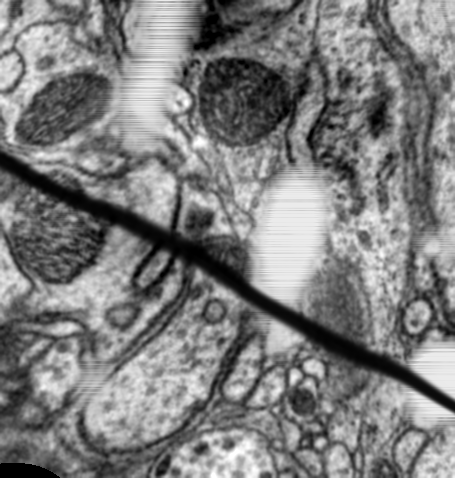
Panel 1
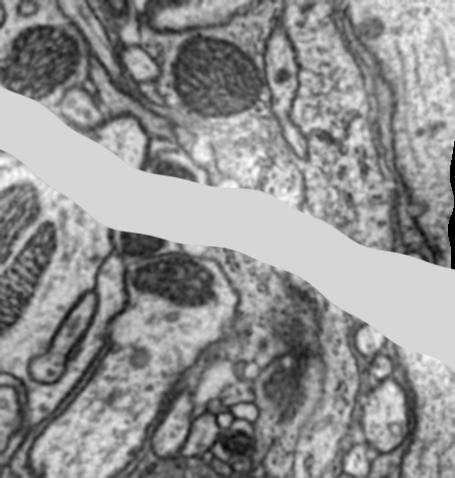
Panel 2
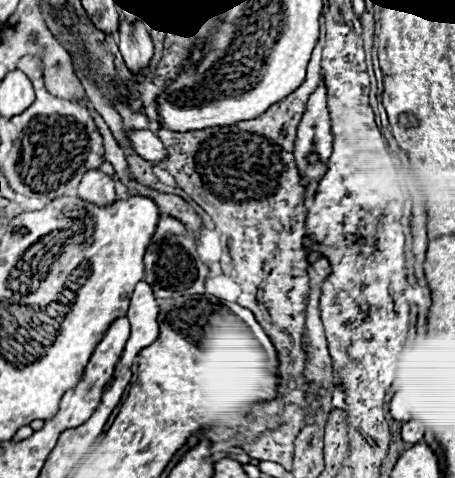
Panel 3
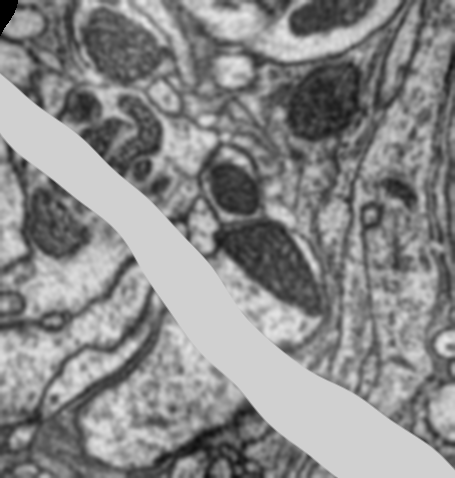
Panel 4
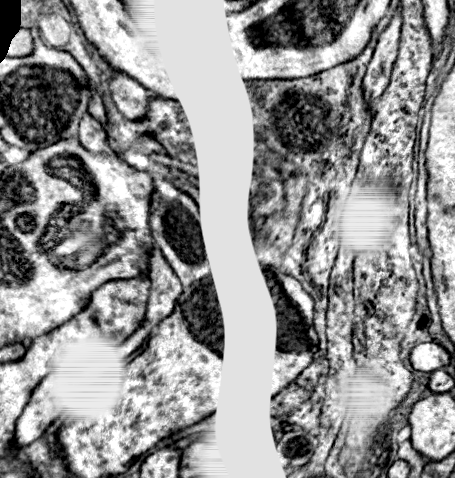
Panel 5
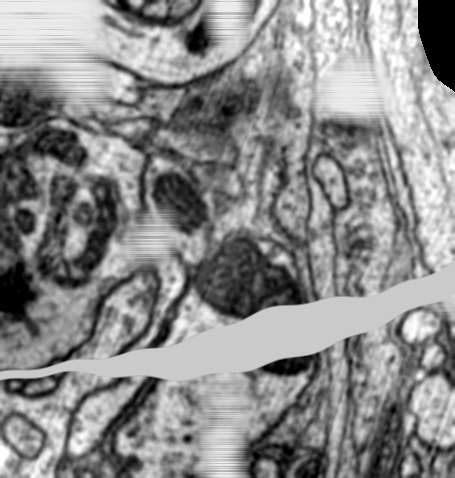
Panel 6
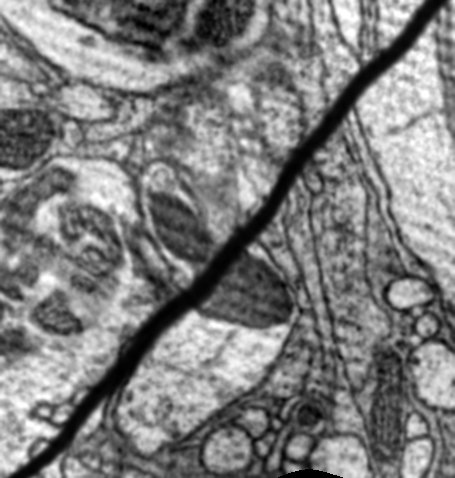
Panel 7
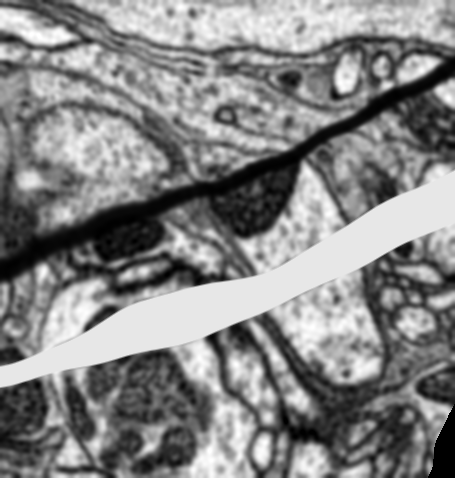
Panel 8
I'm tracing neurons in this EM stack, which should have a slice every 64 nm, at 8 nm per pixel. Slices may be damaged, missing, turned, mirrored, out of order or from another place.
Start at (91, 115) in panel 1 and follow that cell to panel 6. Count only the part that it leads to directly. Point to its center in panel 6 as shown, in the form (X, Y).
(15, 95)

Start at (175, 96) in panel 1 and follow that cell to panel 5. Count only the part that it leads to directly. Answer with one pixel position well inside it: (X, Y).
(133, 102)

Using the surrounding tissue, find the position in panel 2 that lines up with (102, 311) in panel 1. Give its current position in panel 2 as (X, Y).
(32, 365)

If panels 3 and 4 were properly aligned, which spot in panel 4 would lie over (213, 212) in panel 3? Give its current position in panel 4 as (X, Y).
(287, 150)

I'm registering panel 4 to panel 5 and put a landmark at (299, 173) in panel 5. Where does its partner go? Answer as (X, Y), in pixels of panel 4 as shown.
(306, 151)

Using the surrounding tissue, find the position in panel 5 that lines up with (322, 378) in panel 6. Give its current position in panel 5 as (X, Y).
(323, 367)

